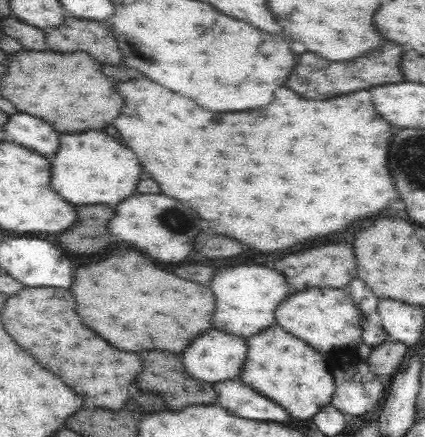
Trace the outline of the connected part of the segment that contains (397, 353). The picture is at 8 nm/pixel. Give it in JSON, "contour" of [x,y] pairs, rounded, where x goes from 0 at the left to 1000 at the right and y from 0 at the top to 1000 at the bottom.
{"contour":[[[920,776],[873,796],[859,826],[868,844],[901,879],[906,897],[918,890],[922,858],[941,842],[944,828],[953,822],[958,796],[960,789]]]}

